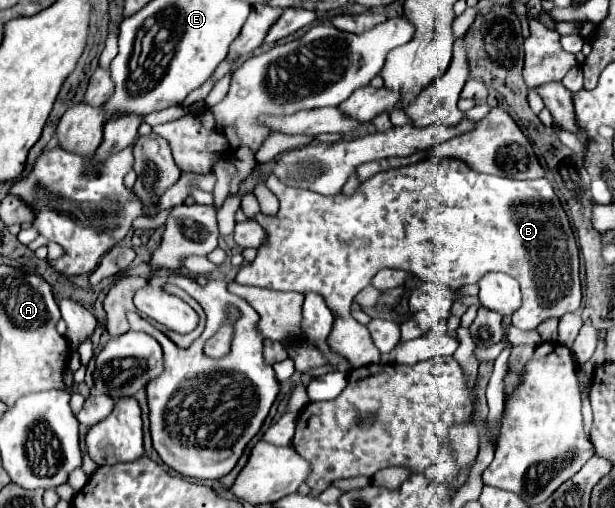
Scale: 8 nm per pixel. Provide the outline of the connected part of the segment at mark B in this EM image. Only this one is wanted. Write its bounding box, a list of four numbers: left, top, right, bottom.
[235,158,581,368]

